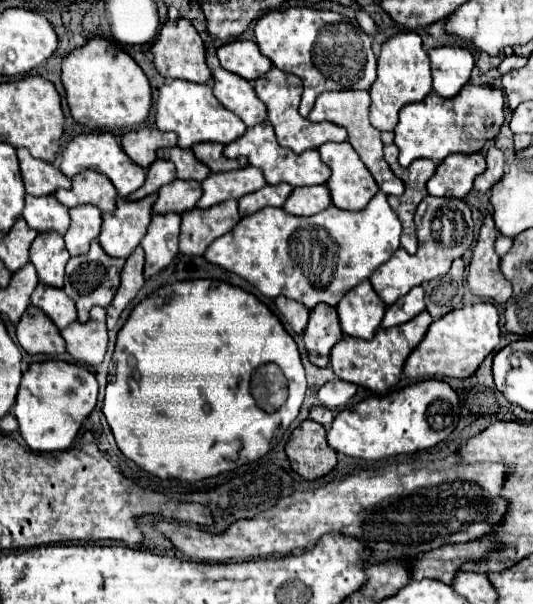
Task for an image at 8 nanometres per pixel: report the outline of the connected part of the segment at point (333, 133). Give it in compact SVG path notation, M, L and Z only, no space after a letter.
M272 67L264 77L256 79L254 91L258 99L268 107L268 121L274 127L276 139L282 147L288 147L294 153L304 153L306 149L318 149L326 141L336 141L336 143L346 141L346 129L334 123L312 123L300 117L298 105L300 105L300 95L302 95L302 81L296 75L290 75Z

